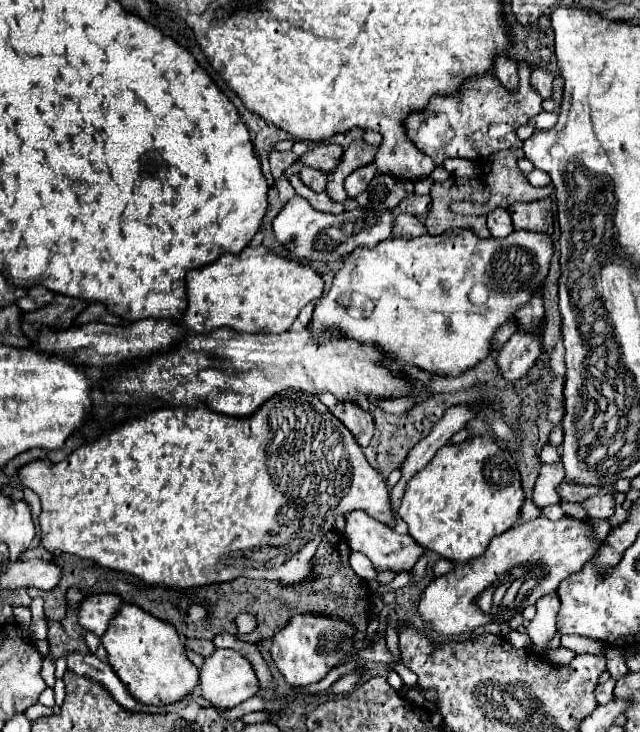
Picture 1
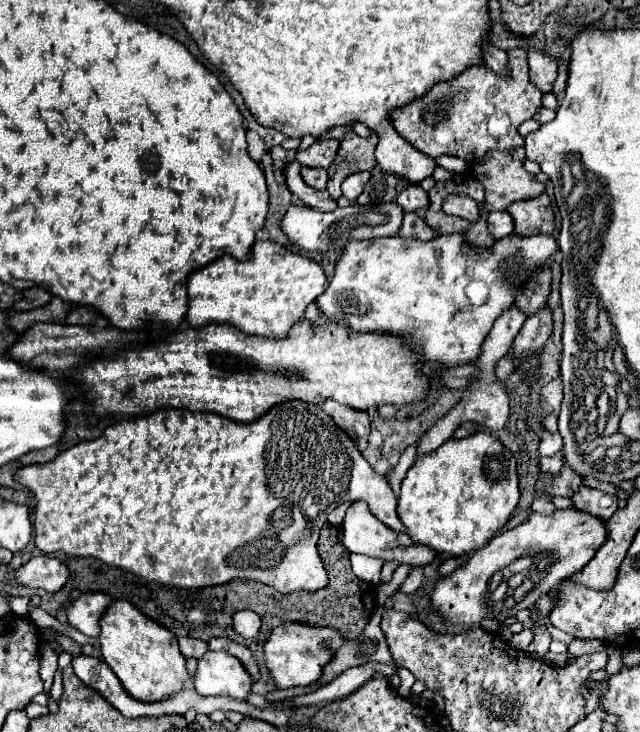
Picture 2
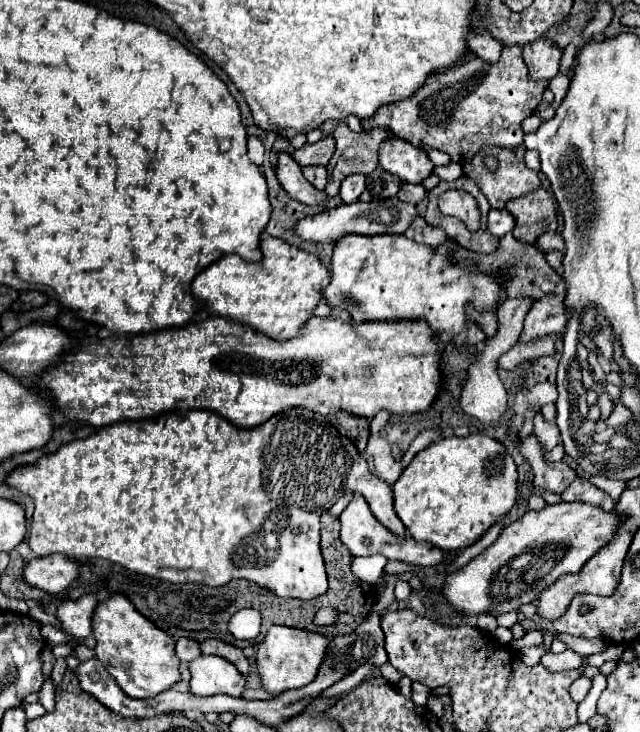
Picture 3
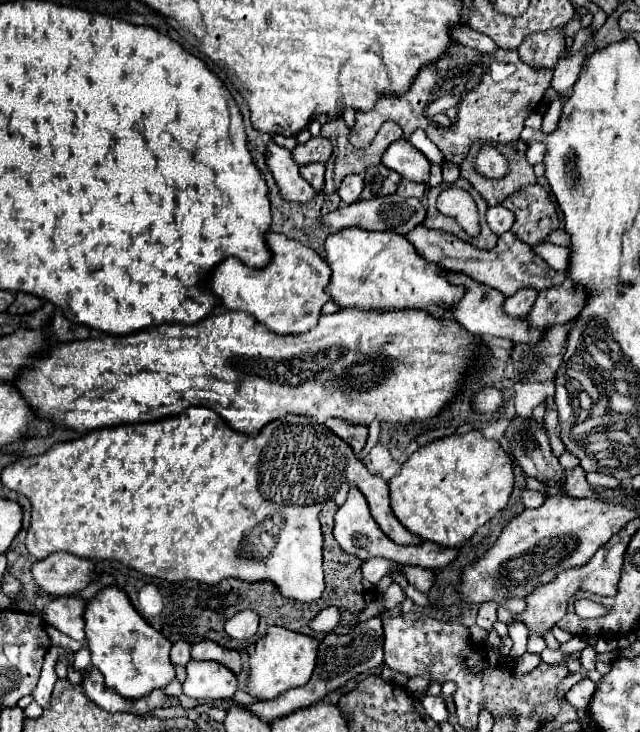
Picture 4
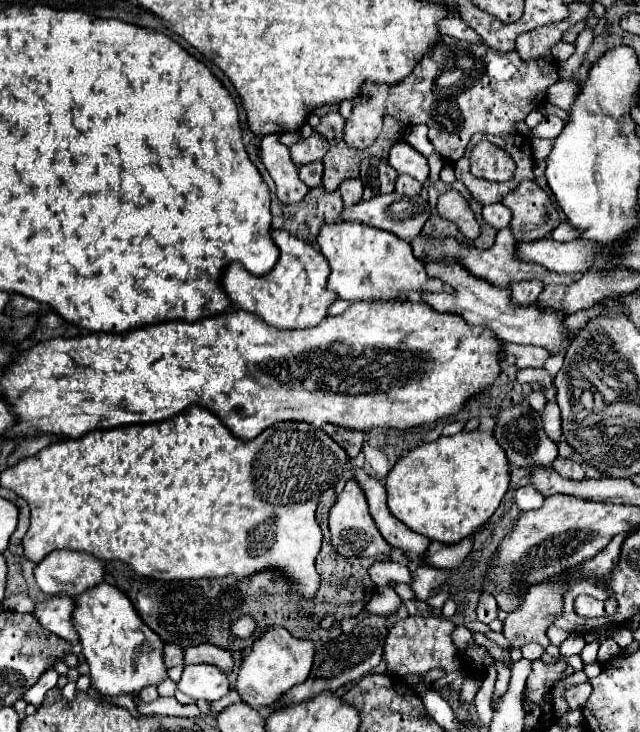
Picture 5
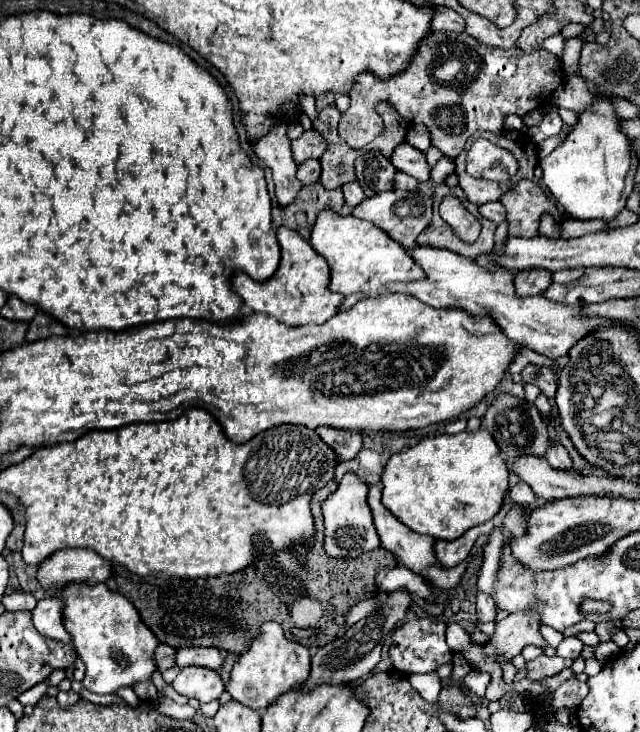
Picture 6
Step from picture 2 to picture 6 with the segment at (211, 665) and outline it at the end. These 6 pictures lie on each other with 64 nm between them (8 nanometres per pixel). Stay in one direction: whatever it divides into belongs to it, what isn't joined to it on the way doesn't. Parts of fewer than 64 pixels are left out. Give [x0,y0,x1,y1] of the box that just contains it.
[172,666,224,702]

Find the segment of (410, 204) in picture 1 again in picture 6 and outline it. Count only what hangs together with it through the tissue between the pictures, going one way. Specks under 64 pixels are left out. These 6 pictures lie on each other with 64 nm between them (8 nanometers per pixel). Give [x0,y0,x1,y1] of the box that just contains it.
[394,172,418,190]

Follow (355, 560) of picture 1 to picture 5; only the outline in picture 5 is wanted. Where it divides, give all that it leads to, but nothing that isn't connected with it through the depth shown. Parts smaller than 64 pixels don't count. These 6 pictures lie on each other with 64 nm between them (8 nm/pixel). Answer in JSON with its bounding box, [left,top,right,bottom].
[368,560,410,586]

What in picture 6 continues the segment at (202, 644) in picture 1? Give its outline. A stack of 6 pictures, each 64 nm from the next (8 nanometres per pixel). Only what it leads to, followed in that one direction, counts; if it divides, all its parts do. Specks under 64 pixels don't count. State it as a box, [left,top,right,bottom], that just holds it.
[156,644,176,672]

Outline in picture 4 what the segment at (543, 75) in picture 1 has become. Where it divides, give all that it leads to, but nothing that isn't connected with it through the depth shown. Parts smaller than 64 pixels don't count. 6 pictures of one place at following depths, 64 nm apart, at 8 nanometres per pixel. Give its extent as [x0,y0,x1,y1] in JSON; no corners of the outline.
[518,28,566,70]

